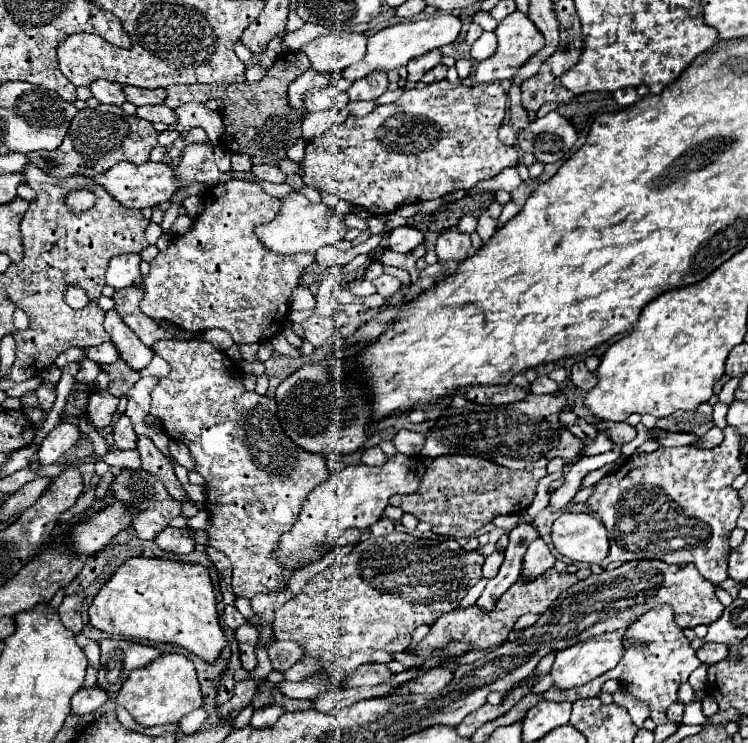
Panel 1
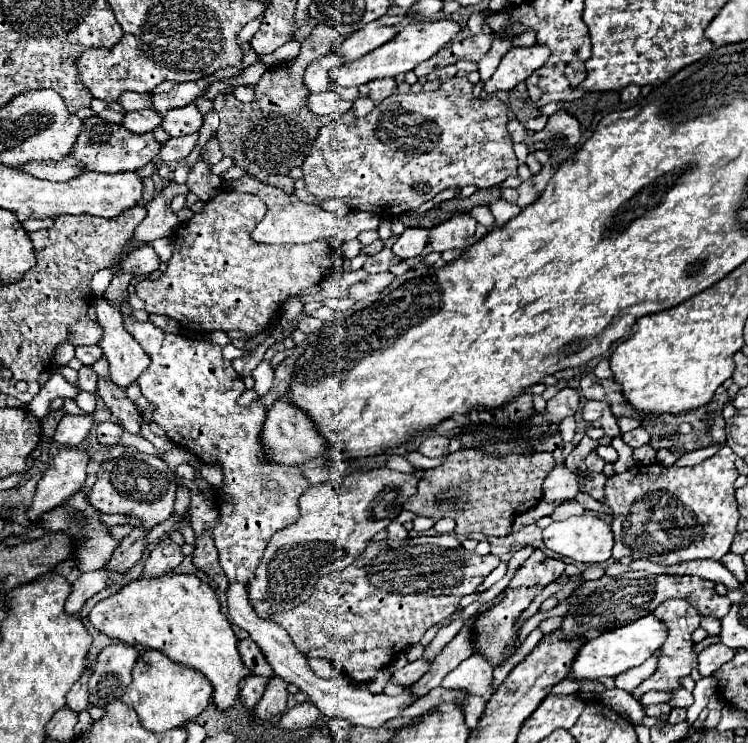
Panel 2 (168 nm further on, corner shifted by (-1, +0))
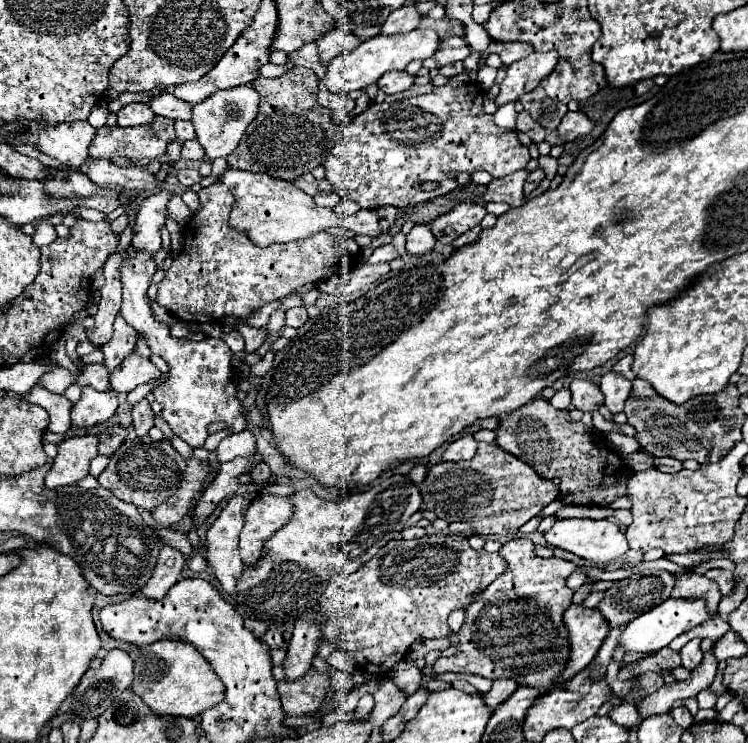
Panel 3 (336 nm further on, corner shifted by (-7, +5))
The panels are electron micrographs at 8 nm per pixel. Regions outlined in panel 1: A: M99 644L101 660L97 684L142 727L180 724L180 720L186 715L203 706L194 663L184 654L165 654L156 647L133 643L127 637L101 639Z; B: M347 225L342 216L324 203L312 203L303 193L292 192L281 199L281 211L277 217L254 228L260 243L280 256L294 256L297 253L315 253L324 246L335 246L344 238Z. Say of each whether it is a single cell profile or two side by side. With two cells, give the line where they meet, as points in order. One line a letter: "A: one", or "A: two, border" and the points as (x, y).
A: two, border (163, 654), (144, 666), (133, 669), (113, 697)
B: one

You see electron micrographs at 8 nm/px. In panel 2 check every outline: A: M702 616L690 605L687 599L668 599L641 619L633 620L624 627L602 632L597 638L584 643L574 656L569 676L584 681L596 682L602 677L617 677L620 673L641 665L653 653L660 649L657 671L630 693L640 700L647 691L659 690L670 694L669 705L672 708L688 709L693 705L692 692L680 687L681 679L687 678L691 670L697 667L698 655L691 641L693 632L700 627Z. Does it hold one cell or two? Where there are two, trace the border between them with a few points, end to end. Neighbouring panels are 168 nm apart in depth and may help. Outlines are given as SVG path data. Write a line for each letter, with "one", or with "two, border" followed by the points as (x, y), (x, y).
A: two, border (652, 613), (667, 628), (666, 638), (660, 648)

